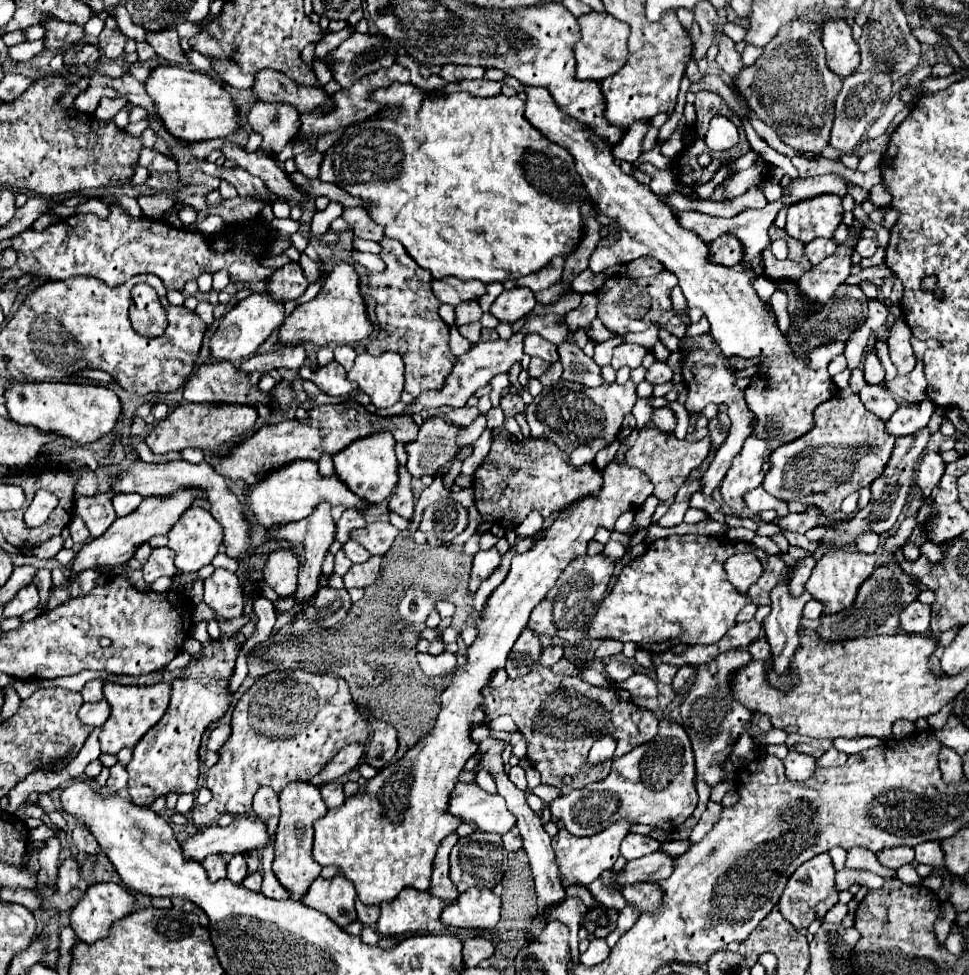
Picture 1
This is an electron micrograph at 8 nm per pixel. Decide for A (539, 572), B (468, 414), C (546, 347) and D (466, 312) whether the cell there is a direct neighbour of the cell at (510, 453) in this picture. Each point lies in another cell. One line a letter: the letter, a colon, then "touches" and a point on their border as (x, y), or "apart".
A: touches (583, 498)
B: apart
C: apart
D: apart

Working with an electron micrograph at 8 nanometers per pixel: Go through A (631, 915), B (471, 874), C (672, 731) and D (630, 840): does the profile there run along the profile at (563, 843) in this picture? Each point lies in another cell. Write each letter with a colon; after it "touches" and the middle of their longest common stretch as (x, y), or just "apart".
A: apart
B: apart
C: touches (599, 831)
D: touches (621, 842)

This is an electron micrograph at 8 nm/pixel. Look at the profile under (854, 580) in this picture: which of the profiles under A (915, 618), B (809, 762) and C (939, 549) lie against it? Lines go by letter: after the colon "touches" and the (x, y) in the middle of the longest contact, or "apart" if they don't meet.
A: apart
B: apart
C: apart

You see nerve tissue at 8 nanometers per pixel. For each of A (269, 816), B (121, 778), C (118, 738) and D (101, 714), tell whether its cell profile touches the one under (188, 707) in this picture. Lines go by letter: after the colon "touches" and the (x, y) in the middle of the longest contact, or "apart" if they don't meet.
A: apart
B: touches (128, 776)
C: touches (159, 719)
D: apart

